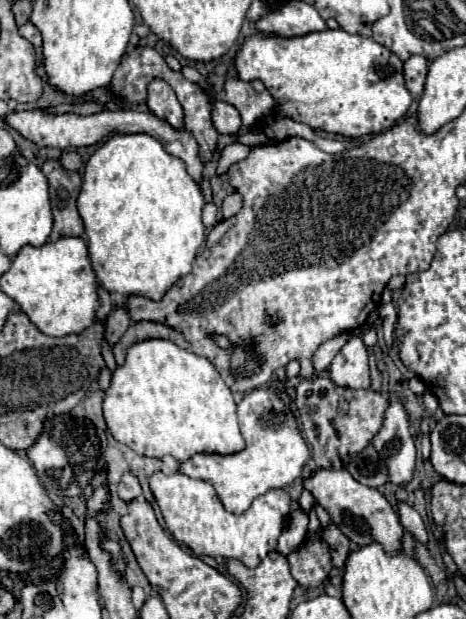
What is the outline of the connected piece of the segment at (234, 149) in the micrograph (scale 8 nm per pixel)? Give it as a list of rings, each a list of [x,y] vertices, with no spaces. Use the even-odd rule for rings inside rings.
[[[232,143],[232,145],[226,145],[220,153],[220,161],[218,161],[218,175],[226,173],[230,165],[246,159],[250,153],[250,147],[246,145],[238,145],[238,143]]]

